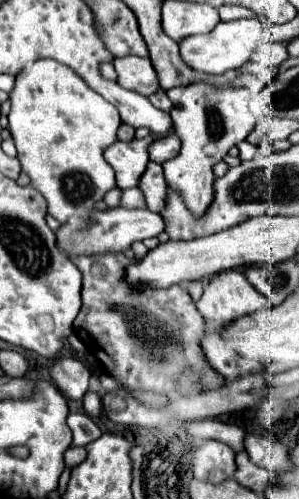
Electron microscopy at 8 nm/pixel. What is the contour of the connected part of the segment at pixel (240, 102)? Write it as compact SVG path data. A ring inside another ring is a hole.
M193 83L189 87L175 87L167 95L173 103L171 119L175 133L183 139L183 147L175 159L163 163L163 169L169 173L169 187L175 189L185 207L195 217L203 217L215 199L213 165L217 165L231 147L245 141L255 127L255 117L249 111L249 91L215 89L205 83Z

